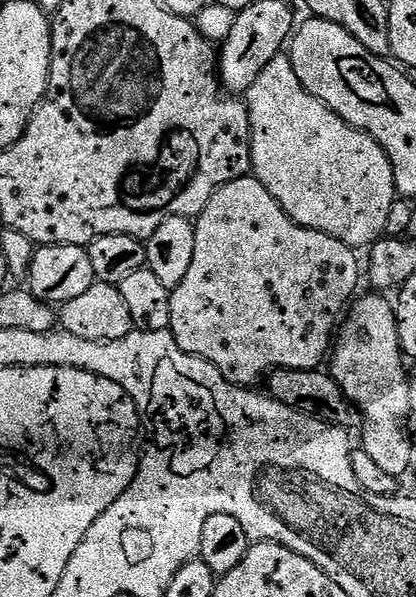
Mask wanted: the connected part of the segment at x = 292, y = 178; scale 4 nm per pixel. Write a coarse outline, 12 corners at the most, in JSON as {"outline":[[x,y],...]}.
{"outline":[[299,82],[249,87],[252,175],[299,227],[368,249],[399,199],[379,142]]}

